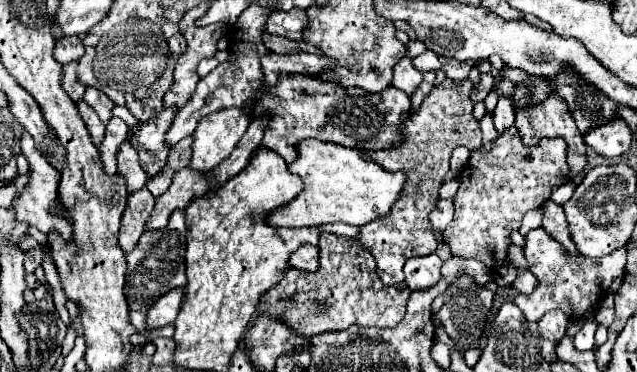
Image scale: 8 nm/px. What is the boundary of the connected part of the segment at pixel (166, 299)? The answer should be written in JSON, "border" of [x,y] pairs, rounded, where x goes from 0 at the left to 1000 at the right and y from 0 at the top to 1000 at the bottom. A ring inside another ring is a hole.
{"border":[[[272,774],[265,785],[259,785],[231,839],[231,882],[253,882],[262,871],[272,871],[272,860],[278,855],[284,823],[290,806],[290,774]]]}

